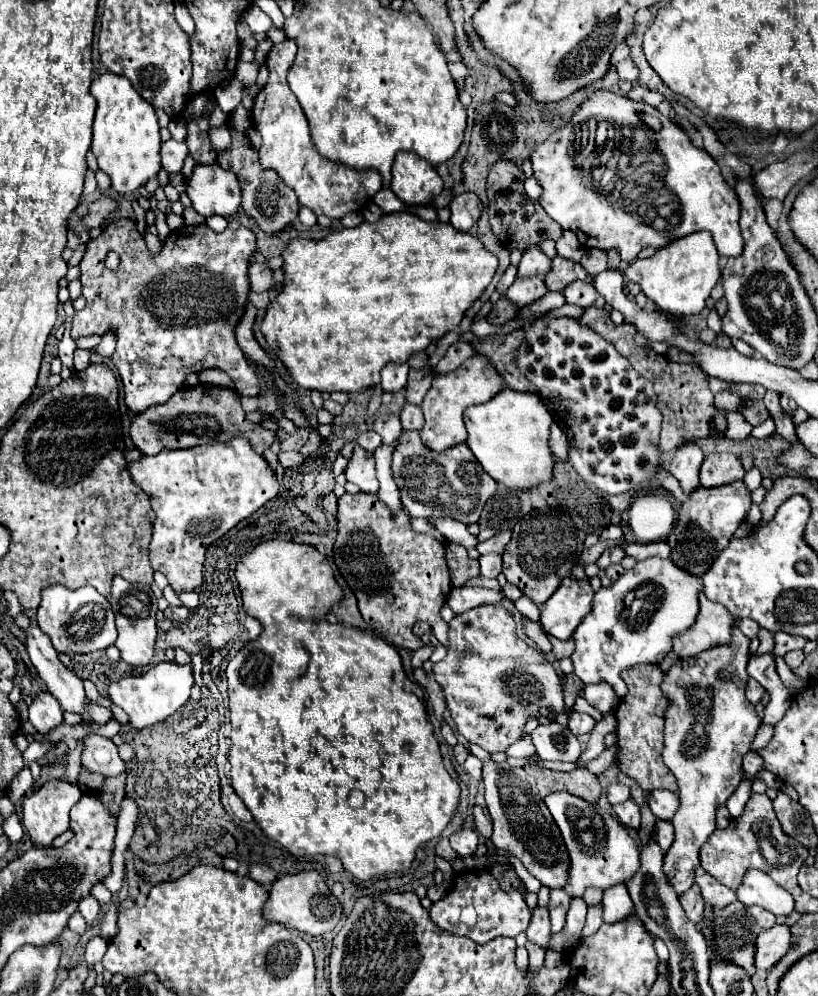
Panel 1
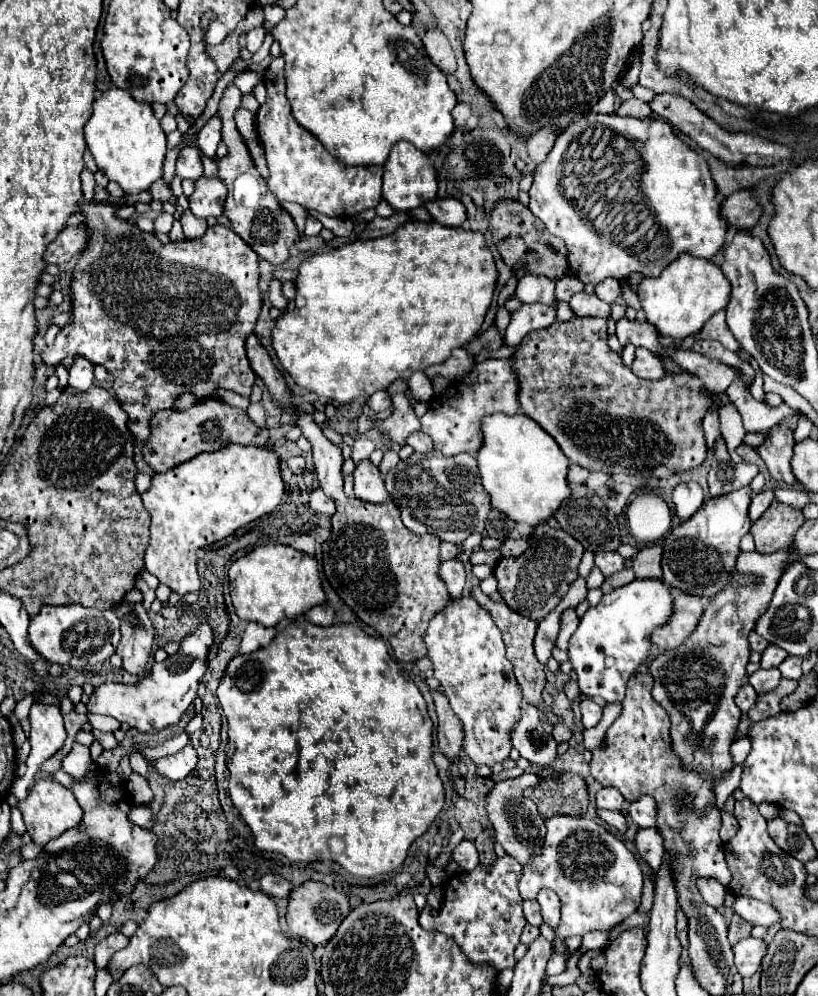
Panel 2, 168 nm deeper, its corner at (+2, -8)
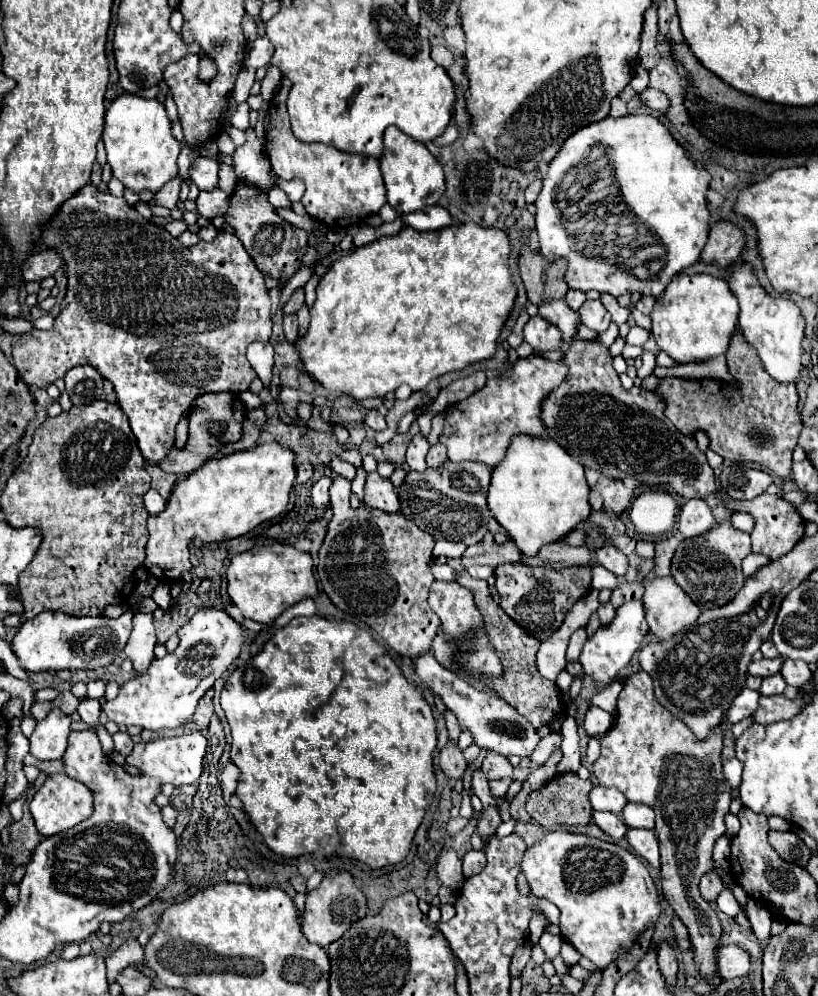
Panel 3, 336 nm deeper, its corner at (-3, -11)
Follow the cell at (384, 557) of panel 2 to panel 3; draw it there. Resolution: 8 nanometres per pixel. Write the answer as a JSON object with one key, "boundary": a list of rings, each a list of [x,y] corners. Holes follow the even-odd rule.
{"boundary":[[[336,475],[330,487],[330,505],[332,505],[332,519],[328,523],[328,535],[320,547],[318,555],[318,577],[326,595],[332,603],[348,615],[358,617],[362,623],[372,627],[384,641],[396,651],[402,659],[416,659],[422,653],[430,651],[434,635],[438,633],[440,619],[434,617],[432,609],[428,607],[430,585],[434,583],[430,571],[430,557],[436,539],[428,533],[422,533],[412,521],[408,521],[402,513],[374,513],[374,509],[360,505],[358,509],[350,507],[348,501],[348,479]]]}

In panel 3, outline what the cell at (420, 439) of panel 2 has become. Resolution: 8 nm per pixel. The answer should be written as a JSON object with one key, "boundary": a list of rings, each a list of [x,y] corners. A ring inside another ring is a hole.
{"boundary":[[[442,443],[432,445],[430,451],[428,451],[428,455],[426,455],[426,463],[428,463],[428,467],[440,467],[446,459],[448,459],[448,457],[446,457],[446,447],[444,447]]]}

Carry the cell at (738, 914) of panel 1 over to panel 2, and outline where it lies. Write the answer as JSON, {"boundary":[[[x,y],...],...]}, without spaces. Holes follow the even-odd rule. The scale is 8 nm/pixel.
{"boundary":[[[733,914],[733,916],[731,916],[731,922],[729,922],[729,942],[733,944],[733,942],[739,942],[741,938],[749,936],[751,928],[753,928],[753,926],[749,926],[749,922],[745,922],[741,916]]]}

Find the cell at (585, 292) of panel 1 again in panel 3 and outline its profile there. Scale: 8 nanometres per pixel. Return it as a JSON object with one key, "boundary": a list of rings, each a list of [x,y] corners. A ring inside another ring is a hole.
{"boundary":[[[586,301],[578,313],[580,313],[582,323],[586,327],[594,329],[596,333],[606,331],[610,325],[610,313],[602,307],[600,301]]]}

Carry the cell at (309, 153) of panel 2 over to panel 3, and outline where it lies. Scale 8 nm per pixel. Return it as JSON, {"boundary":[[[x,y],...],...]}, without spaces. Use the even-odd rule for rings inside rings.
{"boundary":[[[282,77],[280,89],[270,101],[270,129],[266,131],[266,155],[274,173],[282,179],[302,179],[306,185],[302,205],[308,215],[322,221],[328,227],[348,229],[356,223],[362,223],[368,215],[380,211],[386,203],[386,189],[380,173],[380,161],[364,155],[342,153],[332,145],[322,143],[304,143],[298,141],[290,129],[290,119],[286,111],[286,97],[290,91],[290,79]]]}

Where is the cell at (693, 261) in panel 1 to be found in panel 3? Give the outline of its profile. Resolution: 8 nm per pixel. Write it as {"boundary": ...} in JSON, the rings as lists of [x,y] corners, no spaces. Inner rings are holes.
{"boundary":[[[678,273],[672,277],[662,297],[654,303],[650,313],[652,335],[658,347],[666,351],[674,361],[690,363],[714,359],[726,353],[732,331],[736,329],[738,311],[738,301],[724,279],[706,273]]]}

